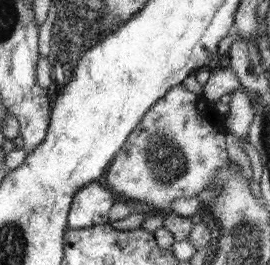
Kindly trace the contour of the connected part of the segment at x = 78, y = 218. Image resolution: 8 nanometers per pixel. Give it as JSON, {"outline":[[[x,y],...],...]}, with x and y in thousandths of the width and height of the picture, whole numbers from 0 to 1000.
{"outline":[[[363,683],[322,694],[259,770],[256,860],[319,864],[404,838],[404,792],[433,755]]]}

